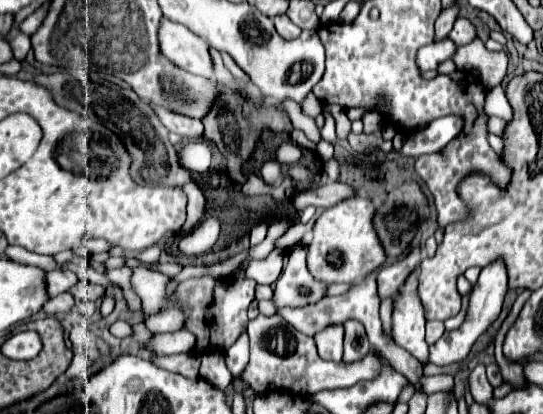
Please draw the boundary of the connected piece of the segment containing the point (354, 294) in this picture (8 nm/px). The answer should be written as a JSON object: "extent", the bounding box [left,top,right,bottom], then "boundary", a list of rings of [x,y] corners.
{"extent":[276,272,422,384],"boundary":[[[376,272],[368,274],[366,278],[362,278],[358,284],[352,284],[348,292],[334,296],[334,298],[322,298],[316,304],[310,306],[300,306],[300,308],[286,308],[286,310],[276,310],[276,314],[282,314],[282,318],[286,318],[286,322],[290,322],[292,326],[296,326],[296,330],[300,330],[306,336],[314,336],[318,330],[324,330],[330,324],[344,324],[348,318],[354,318],[358,322],[364,324],[366,334],[370,338],[370,344],[376,352],[380,352],[384,358],[388,358],[388,362],[392,364],[394,370],[398,370],[400,374],[404,374],[412,384],[418,382],[418,378],[422,376],[422,364],[406,350],[402,350],[400,346],[394,344],[394,340],[384,332],[382,322],[380,322],[380,296],[378,296],[378,286],[376,286]]]}

